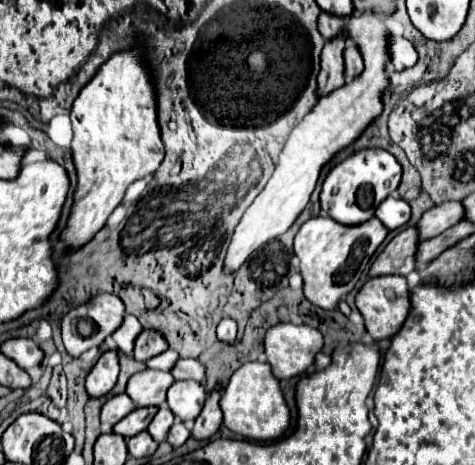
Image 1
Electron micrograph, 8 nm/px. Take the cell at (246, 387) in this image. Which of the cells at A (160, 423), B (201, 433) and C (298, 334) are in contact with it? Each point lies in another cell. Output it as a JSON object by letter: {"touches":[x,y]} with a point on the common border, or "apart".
{"A":"apart","B":{"touches":[219,406]},"C":{"touches":[270,369]}}

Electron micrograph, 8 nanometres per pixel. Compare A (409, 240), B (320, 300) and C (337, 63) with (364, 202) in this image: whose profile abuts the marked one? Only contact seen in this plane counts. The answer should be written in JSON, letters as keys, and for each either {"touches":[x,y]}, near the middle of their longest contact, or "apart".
{"A":"apart","B":{"touches":[346,223]},"C":"apart"}

